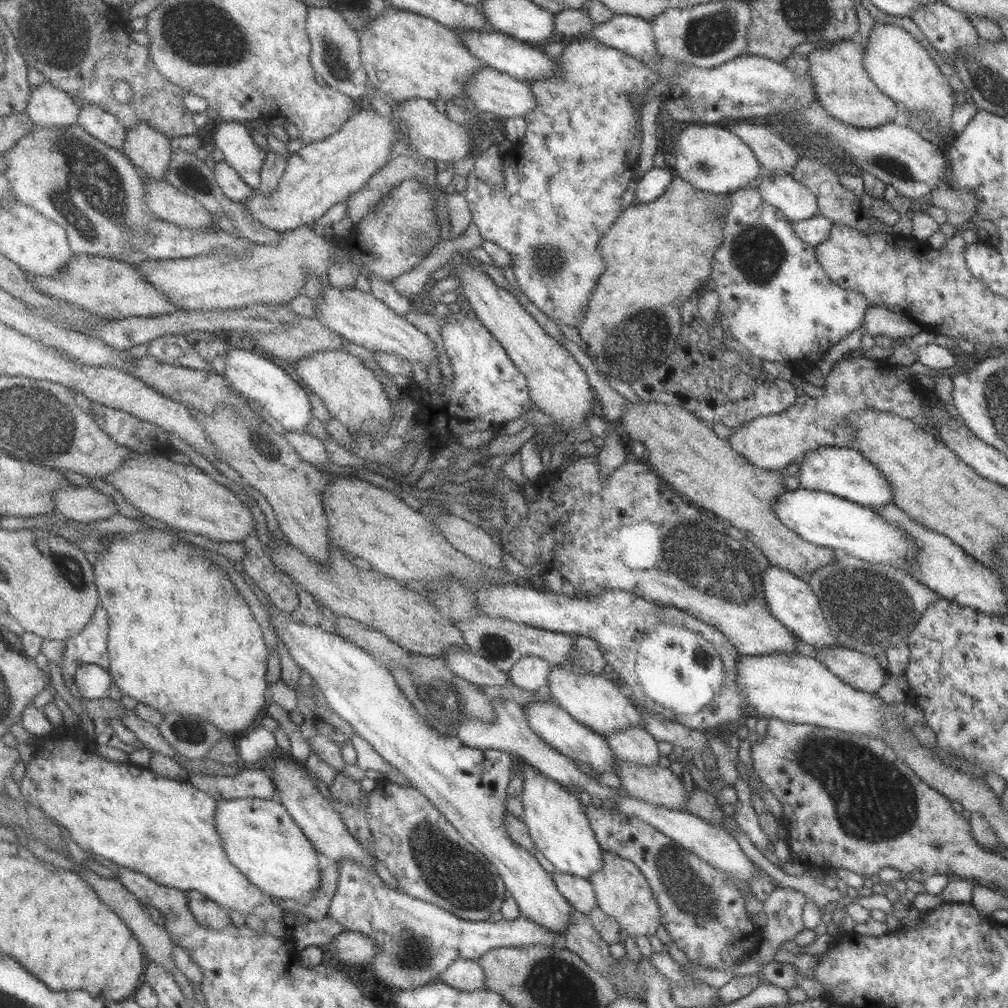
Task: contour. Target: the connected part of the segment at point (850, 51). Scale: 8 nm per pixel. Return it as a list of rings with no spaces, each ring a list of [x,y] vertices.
[[[858,39],[833,41],[807,54],[810,63],[808,73],[814,85],[814,95],[832,116],[856,128],[876,128],[893,122],[897,104],[876,87],[866,72],[864,53],[865,48]]]

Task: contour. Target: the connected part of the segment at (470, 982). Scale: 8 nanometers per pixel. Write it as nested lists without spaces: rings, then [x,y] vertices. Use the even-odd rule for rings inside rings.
[[[456,959],[438,979],[452,988],[468,992],[487,986],[486,973],[477,959]]]

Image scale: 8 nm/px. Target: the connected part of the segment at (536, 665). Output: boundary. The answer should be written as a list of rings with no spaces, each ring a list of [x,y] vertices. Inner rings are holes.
[[[538,656],[524,657],[517,660],[514,666],[506,672],[512,684],[520,689],[538,692],[547,684],[547,676],[553,665]]]

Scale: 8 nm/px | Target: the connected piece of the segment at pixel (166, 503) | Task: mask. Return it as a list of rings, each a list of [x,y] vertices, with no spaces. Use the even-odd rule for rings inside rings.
[[[134,455],[123,462],[122,468],[107,474],[106,482],[111,482],[147,517],[163,521],[174,530],[204,535],[217,542],[243,542],[256,532],[252,510],[234,490],[216,482],[198,466],[174,462],[166,455]]]

